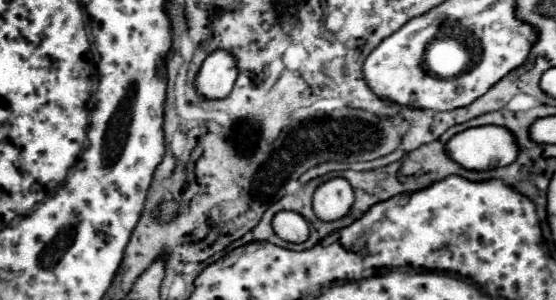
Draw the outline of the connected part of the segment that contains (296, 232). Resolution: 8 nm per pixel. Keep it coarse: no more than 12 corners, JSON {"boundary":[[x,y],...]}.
{"boundary":[[296,211],[272,219],[274,233],[290,243],[308,239],[308,223]]}

